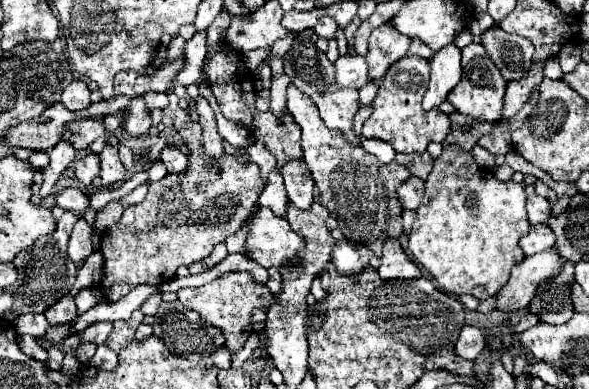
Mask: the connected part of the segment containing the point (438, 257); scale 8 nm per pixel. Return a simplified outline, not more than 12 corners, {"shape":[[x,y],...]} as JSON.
{"shape":[[444,146],[408,234],[446,294],[524,260],[524,186]]}

